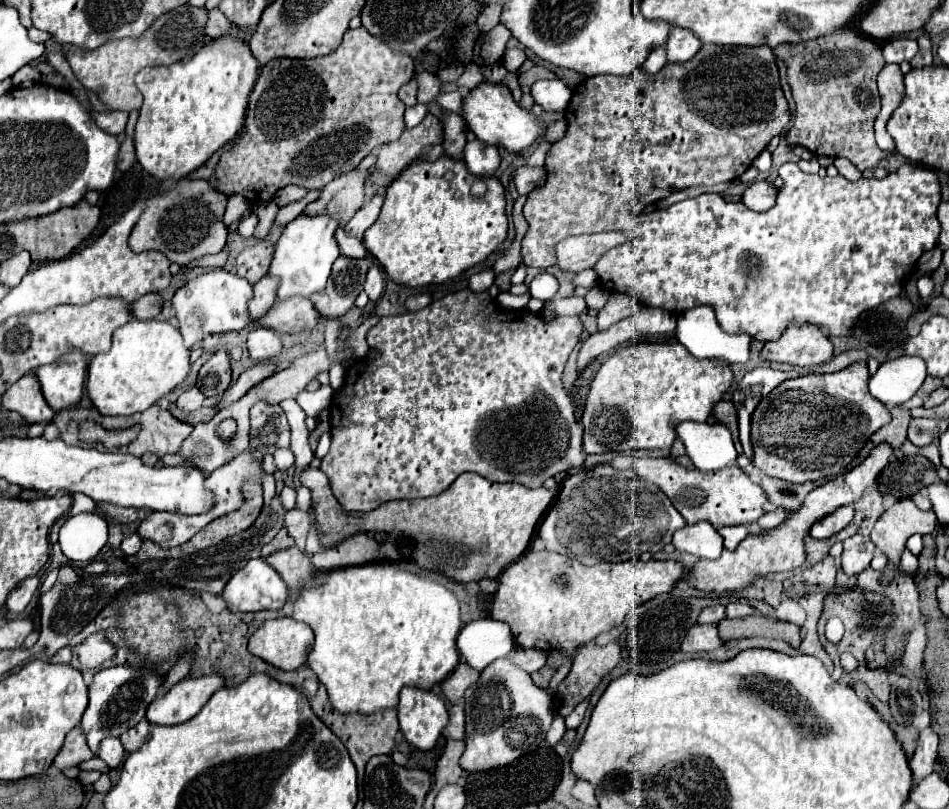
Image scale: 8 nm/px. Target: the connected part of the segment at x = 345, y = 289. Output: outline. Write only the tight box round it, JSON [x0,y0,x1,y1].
[311,256,369,318]

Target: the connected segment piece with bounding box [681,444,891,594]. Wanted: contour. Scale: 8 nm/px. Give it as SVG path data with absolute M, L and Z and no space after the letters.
M887 444L875 446L869 456L855 466L853 470L839 474L825 484L817 486L811 490L799 510L795 510L783 524L771 528L771 530L761 530L757 534L749 534L735 550L723 550L719 560L699 560L693 564L689 572L683 574L681 580L685 580L691 588L703 590L703 592L713 592L713 594L725 594L725 592L737 592L749 588L757 578L773 574L773 572L789 572L799 568L807 554L805 554L805 536L809 534L811 526L819 522L819 518L825 518L827 514L833 514L837 508L853 504L855 500L861 498L863 490L875 482L879 472L887 466L891 458L891 448Z

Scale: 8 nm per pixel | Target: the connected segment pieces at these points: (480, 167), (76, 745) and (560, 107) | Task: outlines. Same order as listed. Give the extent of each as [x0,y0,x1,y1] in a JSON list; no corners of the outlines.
[[463,140,501,176],[53,728,93,772],[531,80,573,112]]

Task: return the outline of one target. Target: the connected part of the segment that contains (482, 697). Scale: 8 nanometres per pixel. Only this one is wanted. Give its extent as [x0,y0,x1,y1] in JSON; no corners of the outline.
[461,658,553,772]

